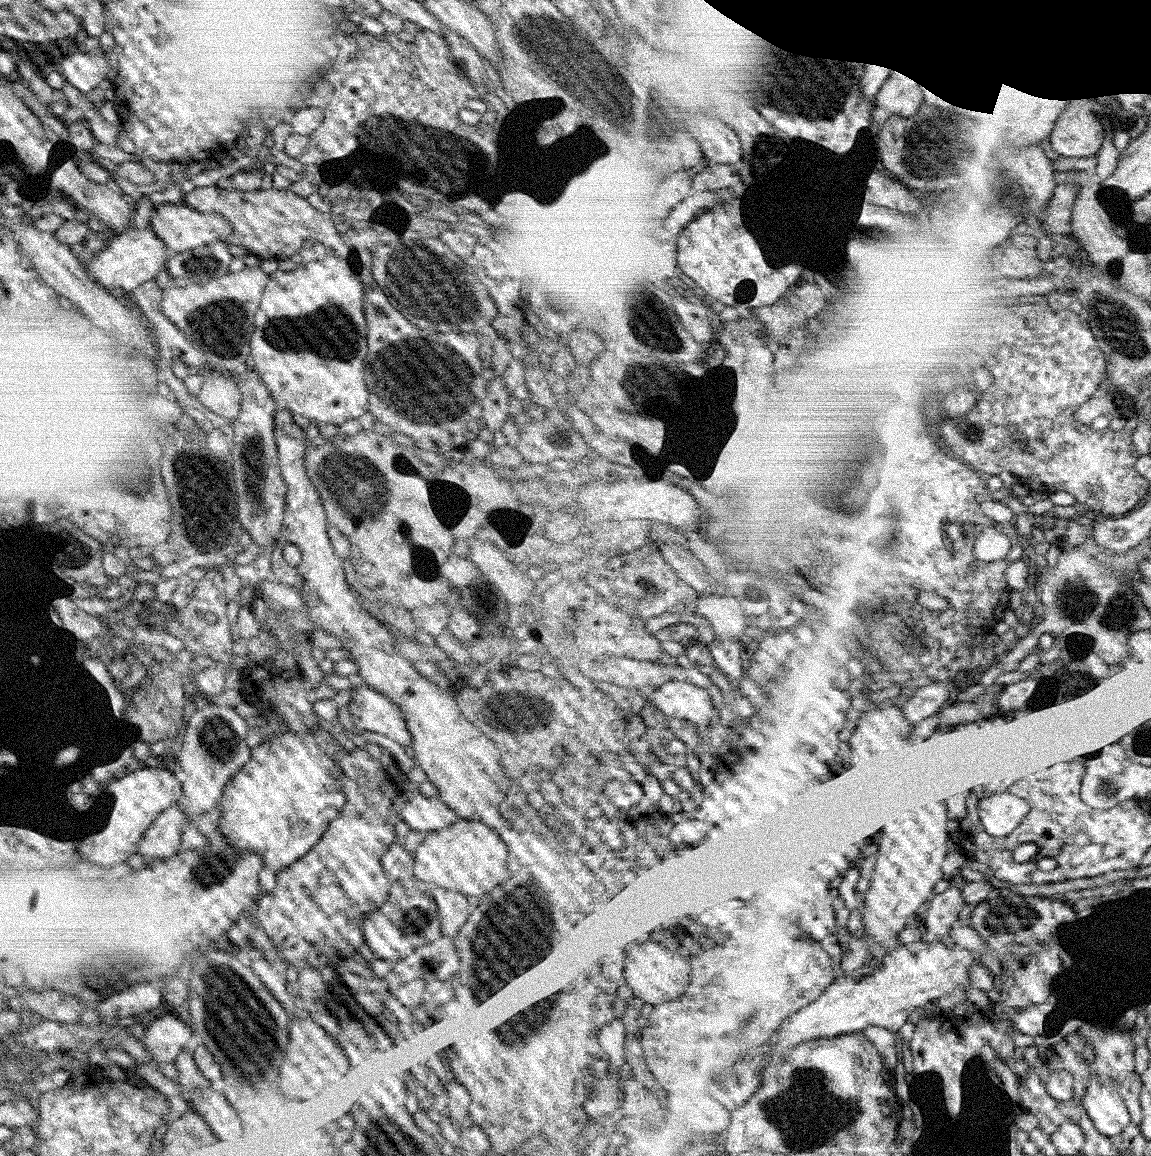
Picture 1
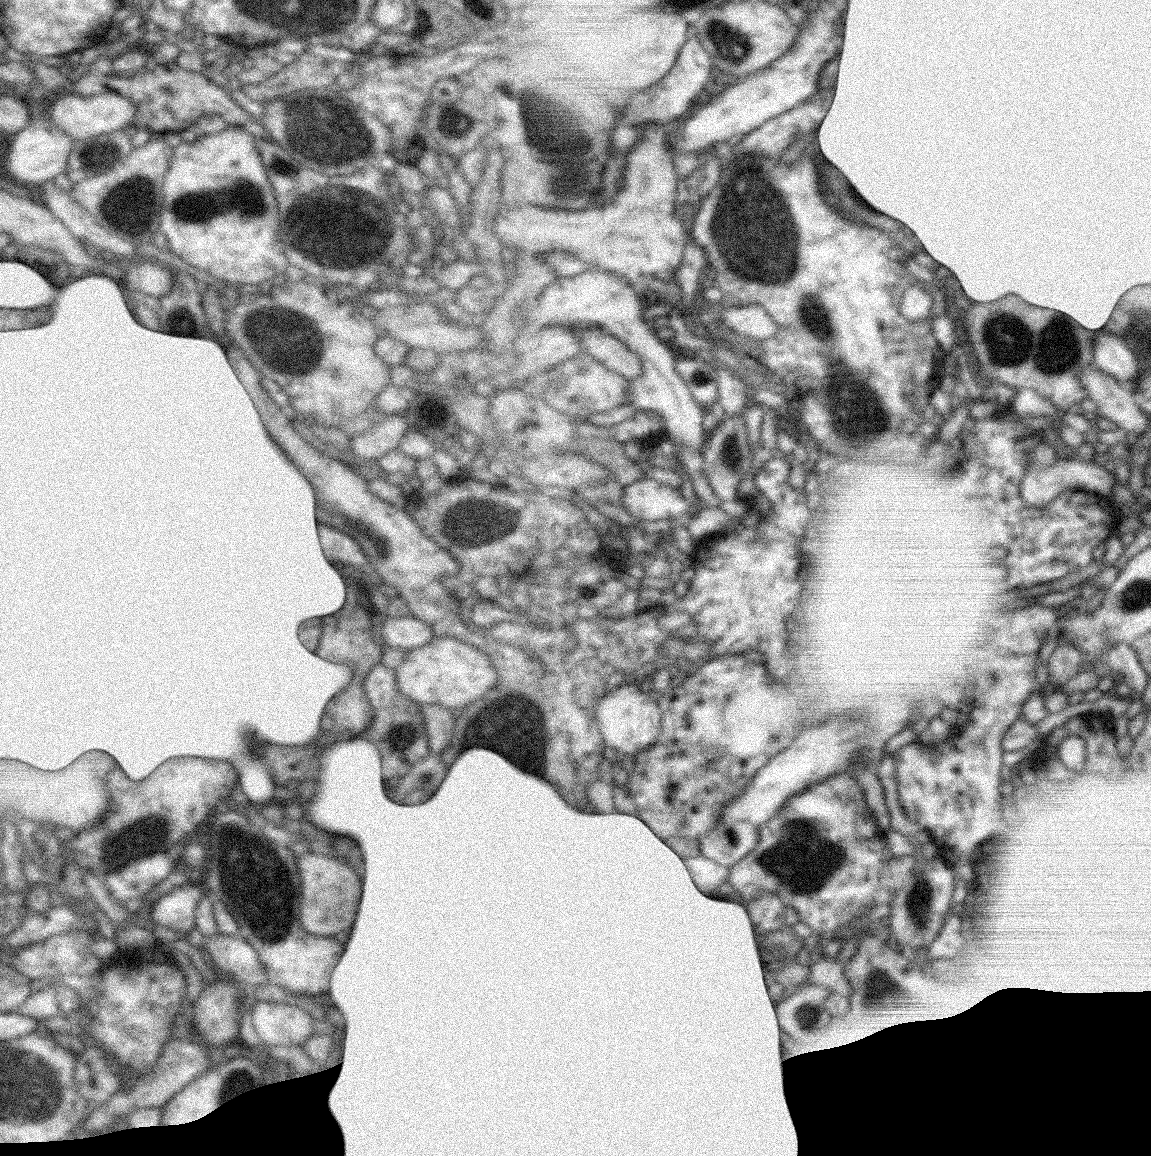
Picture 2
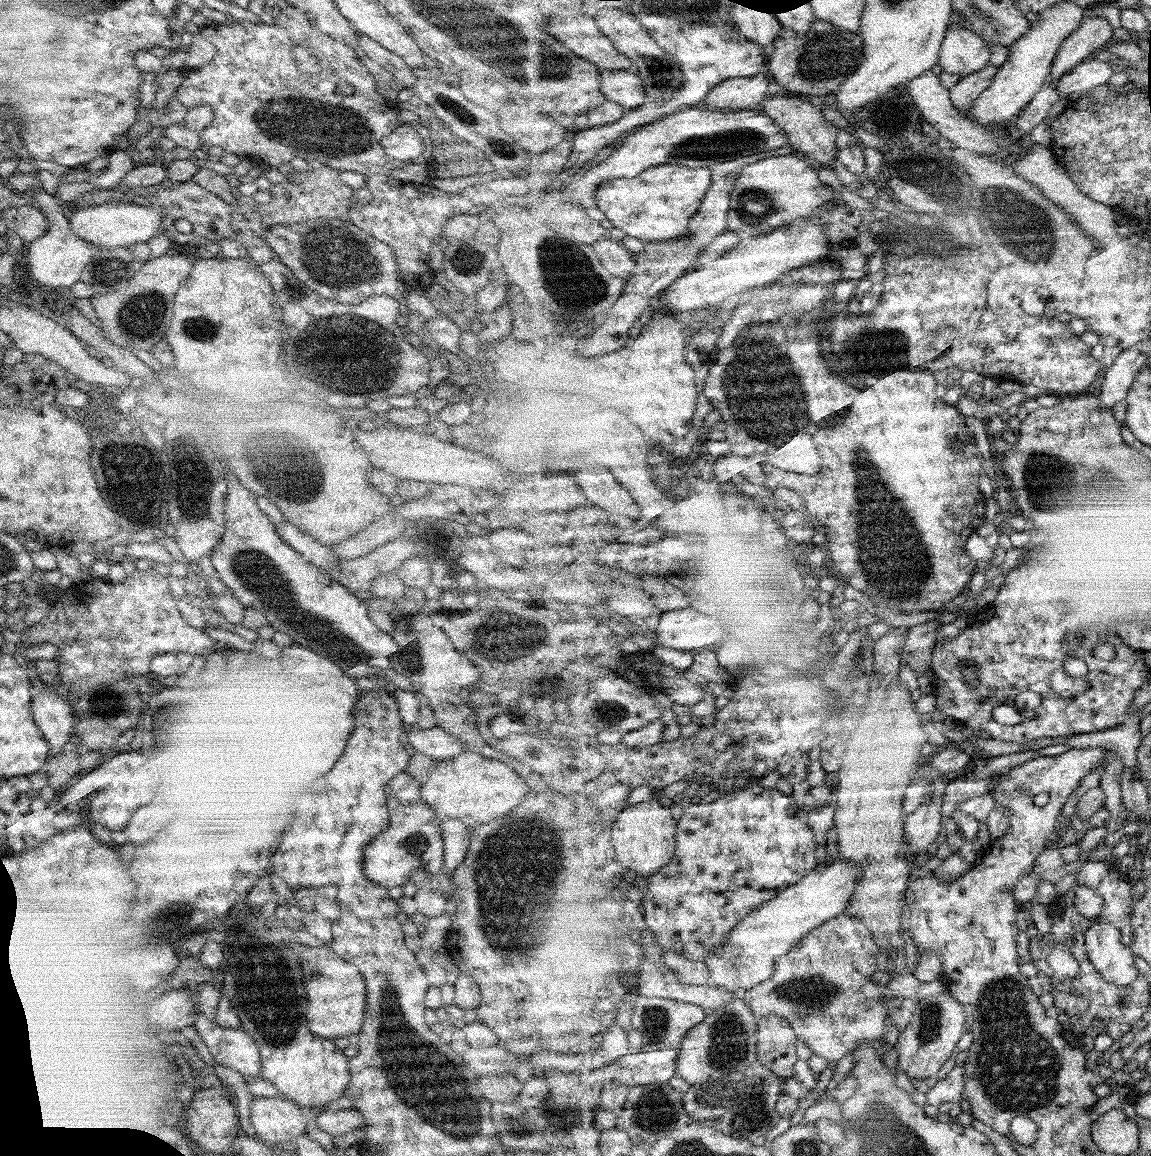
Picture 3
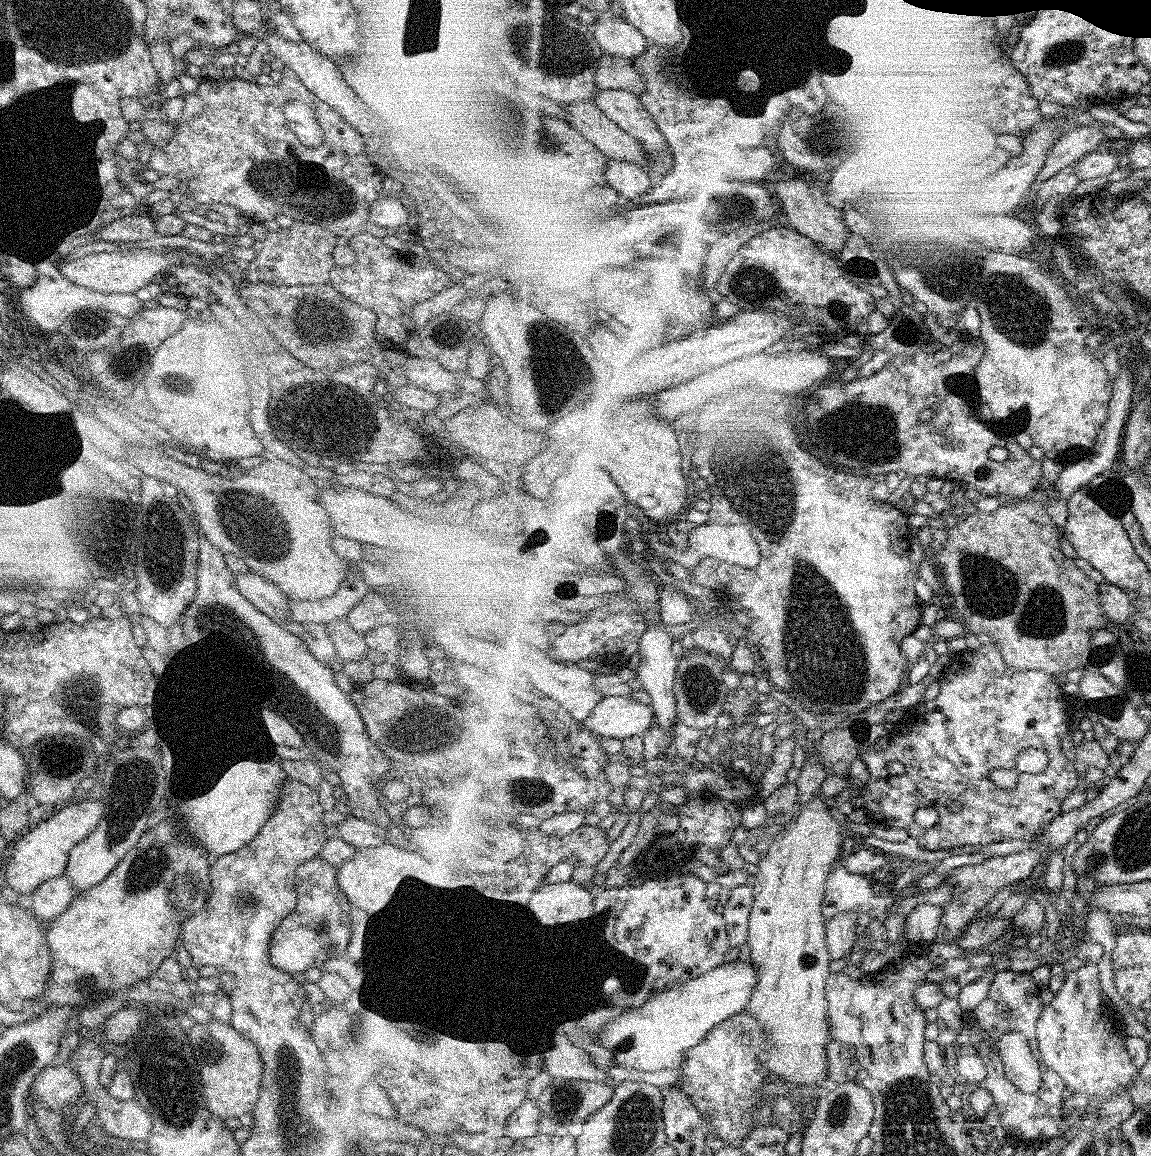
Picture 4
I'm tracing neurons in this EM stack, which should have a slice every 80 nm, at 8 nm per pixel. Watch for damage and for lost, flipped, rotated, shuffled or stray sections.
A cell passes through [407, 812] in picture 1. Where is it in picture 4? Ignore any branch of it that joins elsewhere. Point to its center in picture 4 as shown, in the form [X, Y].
[359, 834]

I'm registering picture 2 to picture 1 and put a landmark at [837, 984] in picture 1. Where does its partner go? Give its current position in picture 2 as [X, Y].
[811, 727]

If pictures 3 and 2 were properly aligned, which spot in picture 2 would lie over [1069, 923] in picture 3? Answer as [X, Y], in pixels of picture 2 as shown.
[1054, 774]

